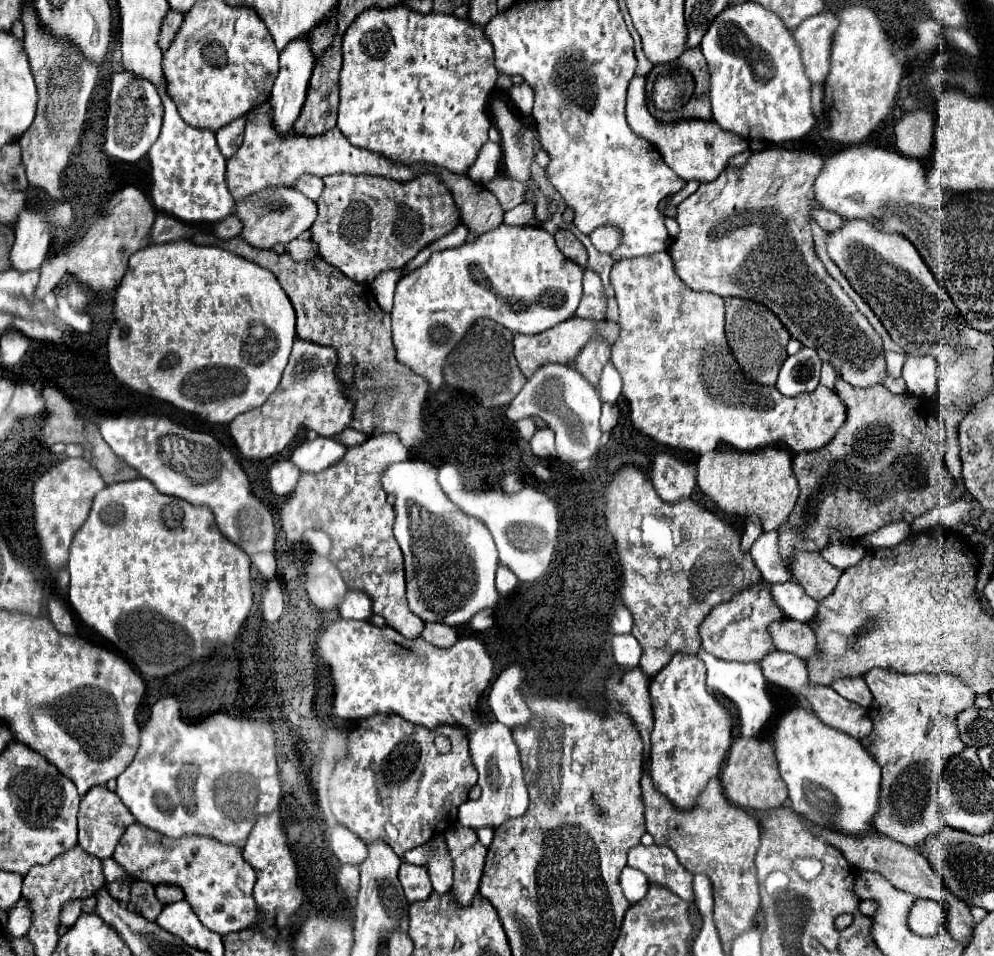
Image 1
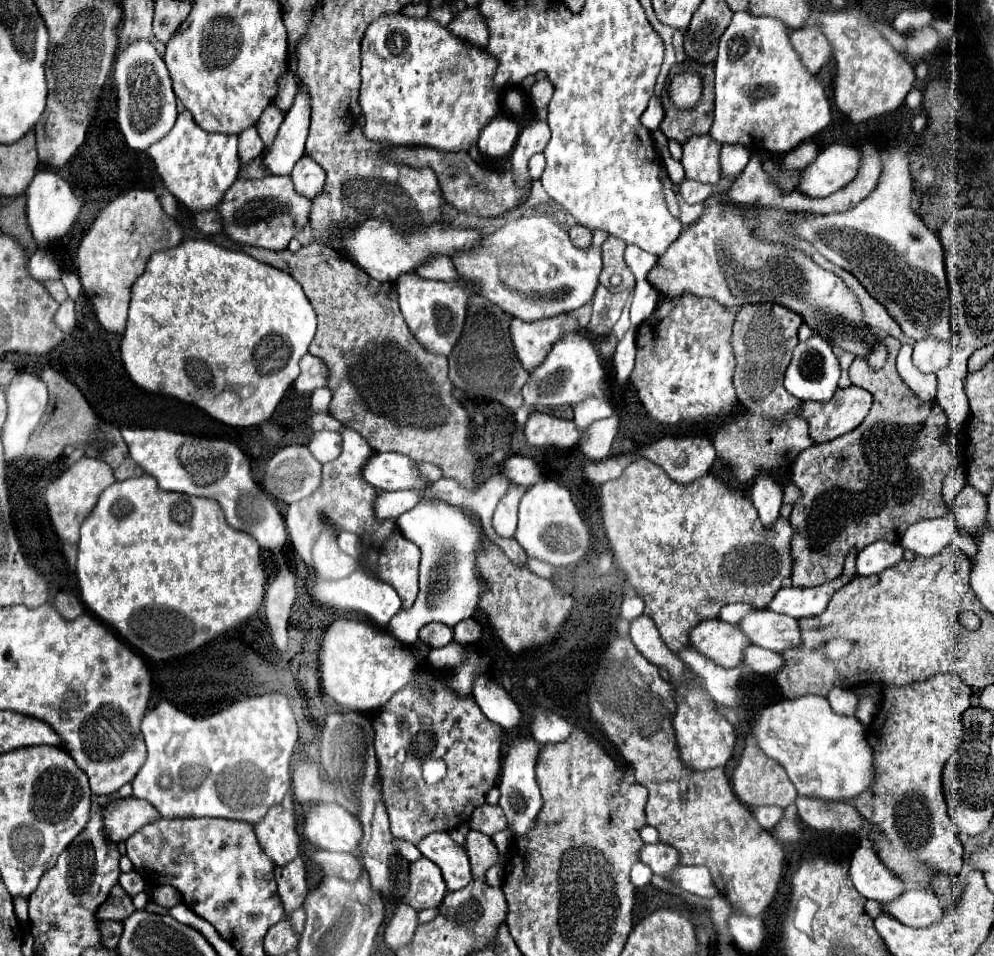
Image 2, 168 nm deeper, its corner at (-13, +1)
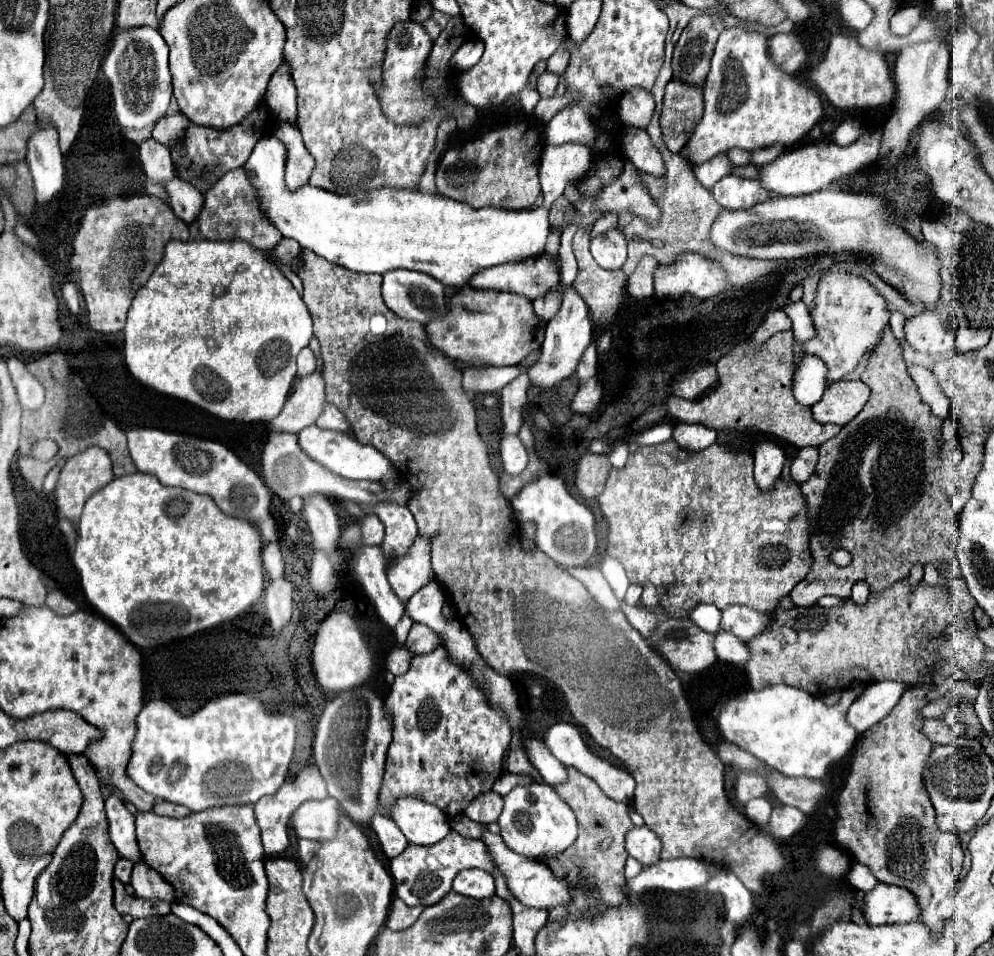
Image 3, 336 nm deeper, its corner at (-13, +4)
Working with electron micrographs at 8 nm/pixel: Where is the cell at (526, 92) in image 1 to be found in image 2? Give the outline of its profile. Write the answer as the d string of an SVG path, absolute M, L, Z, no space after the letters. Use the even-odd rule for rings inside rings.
M542 79L542 81L536 81L530 89L530 97L532 97L532 103L536 109L542 109L550 103L552 99L552 93L554 93L554 85L548 81L548 79Z

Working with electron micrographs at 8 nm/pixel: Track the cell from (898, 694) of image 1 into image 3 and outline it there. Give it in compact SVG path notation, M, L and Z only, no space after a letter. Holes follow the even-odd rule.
M912 686L904 690L904 696L896 708L884 720L860 734L850 766L850 776L838 798L840 820L836 826L836 840L848 852L852 852L858 862L866 864L880 882L896 884L914 892L922 910L920 922L924 922L930 930L940 932L948 914L950 896L960 880L964 850L954 834L940 832L940 828L936 828L936 812L924 788L924 768L934 744L924 736L924 732L920 732L920 724L926 720L922 716L922 708L928 704L928 694L934 688L936 686Z

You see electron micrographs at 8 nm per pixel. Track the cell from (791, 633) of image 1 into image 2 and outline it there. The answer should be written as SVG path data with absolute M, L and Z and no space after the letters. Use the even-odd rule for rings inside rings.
M750 611L738 621L742 633L758 647L770 651L784 651L800 643L798 621L790 615L774 611Z

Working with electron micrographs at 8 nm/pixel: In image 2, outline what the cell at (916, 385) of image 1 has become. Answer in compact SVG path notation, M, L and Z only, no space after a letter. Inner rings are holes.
M924 337L914 343L914 363L924 373L936 373L938 369L948 365L948 359L952 355L952 345L946 341L940 341L936 337Z

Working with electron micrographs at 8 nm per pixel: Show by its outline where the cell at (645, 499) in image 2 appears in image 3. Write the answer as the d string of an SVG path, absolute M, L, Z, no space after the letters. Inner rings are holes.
M668 440L668 442L656 444L656 446L640 446L638 452L628 458L624 468L620 468L620 470L614 468L610 472L604 492L596 498L604 518L608 522L606 554L616 558L626 568L626 574L632 584L642 584L642 588L644 588L642 604L646 606L646 610L652 612L652 608L656 608L656 604L664 604L664 608L668 608L668 616L684 618L684 616L680 616L680 612L684 612L684 608L696 608L696 604L704 602L704 604L714 604L720 610L724 610L726 606L734 606L734 604L746 604L746 606L758 608L762 612L774 612L778 598L790 594L794 584L800 582L808 574L810 564L812 564L810 550L808 550L808 518L804 512L806 504L802 500L802 492L800 492L798 484L794 484L794 482L786 484L780 478L778 480L780 484L776 484L776 488L772 492L762 492L754 484L752 466L754 466L754 460L750 454L732 454L730 450L726 450L718 444L712 444L710 448L706 448L702 452L684 452L672 440Z

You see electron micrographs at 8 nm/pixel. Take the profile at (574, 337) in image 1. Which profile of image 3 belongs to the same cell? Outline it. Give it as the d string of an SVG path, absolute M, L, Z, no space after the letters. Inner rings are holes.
M464 286L448 300L448 316L426 326L432 346L442 350L452 360L470 364L514 366L520 364L530 352L538 350L544 340L548 320L536 316L532 302L524 296L496 290L474 290Z

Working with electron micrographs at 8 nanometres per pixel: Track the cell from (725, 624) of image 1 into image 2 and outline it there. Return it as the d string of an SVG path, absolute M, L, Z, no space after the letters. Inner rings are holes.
M718 619L698 623L690 631L688 641L694 651L720 667L736 667L740 663L740 651L748 645L748 639L740 635L740 627L720 623Z

